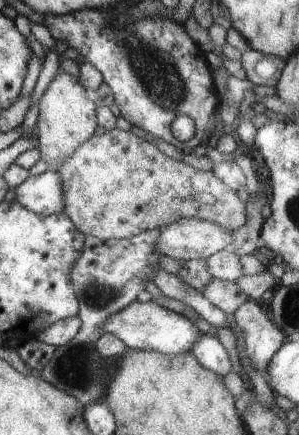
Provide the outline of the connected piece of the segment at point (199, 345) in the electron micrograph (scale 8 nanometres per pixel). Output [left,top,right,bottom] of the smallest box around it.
[191,333,231,378]

